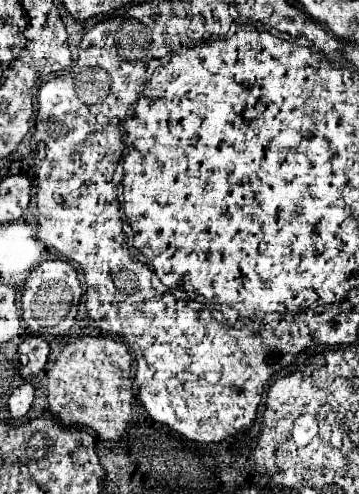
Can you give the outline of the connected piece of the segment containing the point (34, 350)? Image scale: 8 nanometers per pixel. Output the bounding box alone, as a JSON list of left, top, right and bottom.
[18,337,50,377]

